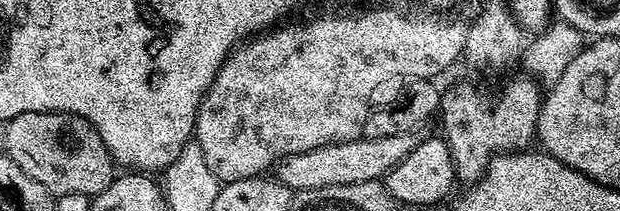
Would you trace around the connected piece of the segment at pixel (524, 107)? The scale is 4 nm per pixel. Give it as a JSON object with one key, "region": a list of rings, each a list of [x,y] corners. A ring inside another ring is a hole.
{"region":[[[520,75],[512,81],[507,81],[496,93],[483,93],[479,85],[471,81],[459,81],[451,90],[442,94],[439,103],[439,113],[443,117],[441,136],[446,141],[449,151],[453,155],[455,176],[460,182],[474,183],[483,176],[492,157],[500,153],[513,153],[528,148],[530,141],[536,140],[537,119],[539,108],[543,106],[544,94],[540,86],[530,76]]]}

